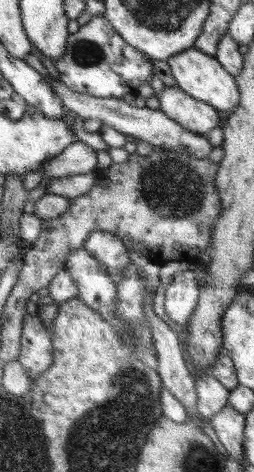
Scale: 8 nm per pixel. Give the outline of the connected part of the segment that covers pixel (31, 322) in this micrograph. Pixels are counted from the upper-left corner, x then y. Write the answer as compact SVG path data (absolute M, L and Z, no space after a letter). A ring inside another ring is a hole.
M39 315L28 316L22 339L17 360L30 381L38 379L52 367L54 352L51 335L41 323Z

